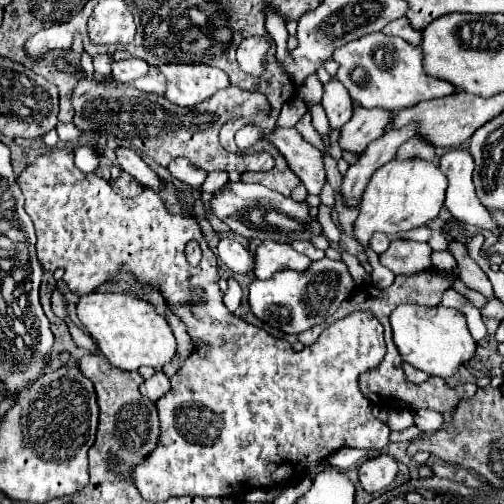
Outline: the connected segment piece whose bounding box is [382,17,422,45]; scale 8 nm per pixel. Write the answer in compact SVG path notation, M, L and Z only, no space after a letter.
M406 17L388 23L388 25L382 29L382 33L394 35L394 37L402 37L404 41L408 41L408 43L412 43L412 45L420 45L420 43L422 43L422 33L416 31L416 29L412 29Z

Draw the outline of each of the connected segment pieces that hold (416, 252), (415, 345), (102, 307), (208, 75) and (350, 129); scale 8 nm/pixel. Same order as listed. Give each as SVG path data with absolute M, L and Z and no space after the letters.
M394 239L390 243L390 249L380 255L380 263L394 271L394 275L414 275L432 269L430 255L432 247L428 243L418 243L412 239Z
M398 305L390 315L394 343L402 355L402 359L416 369L430 373L432 377L450 377L458 371L458 367L472 359L476 351L476 341L472 339L466 319L456 309L438 307L420 307L420 305Z
M88 293L78 299L76 315L94 339L98 351L118 369L136 371L142 365L162 369L176 353L176 339L164 317L138 297L126 293Z
M168 63L158 69L166 77L166 91L162 95L178 107L196 107L216 91L230 85L228 75L210 65Z
M354 103L350 123L342 127L338 145L342 151L350 151L354 155L362 155L368 143L378 139L384 129L390 125L390 113L384 109L362 109L362 105Z

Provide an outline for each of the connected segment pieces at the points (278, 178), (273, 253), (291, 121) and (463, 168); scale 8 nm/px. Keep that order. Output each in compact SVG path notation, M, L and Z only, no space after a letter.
M274 151L274 159L276 165L272 171L266 173L244 173L242 181L244 183L260 183L272 191L278 191L282 195L288 195L294 191L294 183L296 183L296 175L286 167L286 161L282 159L282 155L278 151Z
M262 241L256 251L254 251L254 275L256 279L270 279L276 271L282 269L296 269L296 271L306 271L310 267L310 259L298 251L294 251L290 245L276 243L276 241Z
M296 97L296 99L288 101L286 107L282 107L280 117L278 117L278 125L280 125L280 127L294 127L294 125L302 119L304 113L306 113L306 107L304 107L304 103Z
M450 149L440 157L438 165L440 165L442 173L448 177L444 205L452 213L452 217L500 237L500 229L496 225L496 221L482 207L482 203L478 201L478 197L474 193L474 185L472 185L474 159L472 159L472 155L464 149Z

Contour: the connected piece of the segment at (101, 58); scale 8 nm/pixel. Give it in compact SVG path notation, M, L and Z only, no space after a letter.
M94 55L94 69L100 77L108 75L110 73L110 55Z

